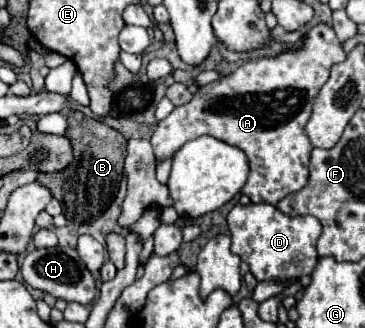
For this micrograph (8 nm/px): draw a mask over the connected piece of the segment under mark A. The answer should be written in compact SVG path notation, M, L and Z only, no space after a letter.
M323 23L315 25L305 33L299 51L285 51L275 59L247 61L221 81L201 87L189 103L175 107L167 119L159 121L151 137L155 157L171 157L183 143L211 135L247 153L251 173L241 193L249 195L253 203L277 205L283 197L299 191L307 183L307 151L311 153L313 145L305 135L305 125L311 117L313 99L327 83L331 67L345 61L345 57L347 53L335 31Z

